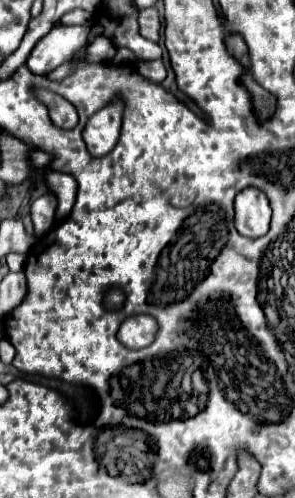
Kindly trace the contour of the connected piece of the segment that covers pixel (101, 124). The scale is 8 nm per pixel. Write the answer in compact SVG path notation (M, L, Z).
M115 98L111 104L101 108L95 118L89 118L89 126L85 126L85 142L93 156L109 154L120 135L120 128L125 102Z

